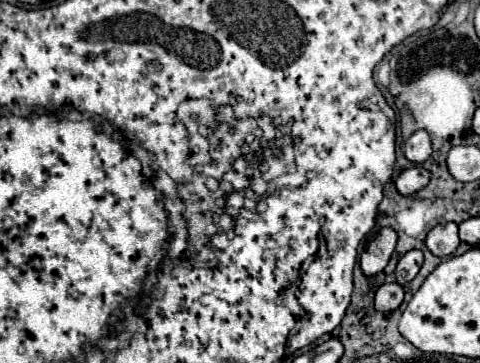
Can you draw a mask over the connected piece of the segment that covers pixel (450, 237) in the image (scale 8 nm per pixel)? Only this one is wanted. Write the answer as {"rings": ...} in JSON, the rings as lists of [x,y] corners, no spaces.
{"rings":[[[445,223],[445,225],[433,227],[425,239],[427,249],[437,257],[449,257],[459,247],[459,243],[461,241],[459,241],[455,223]]]}

